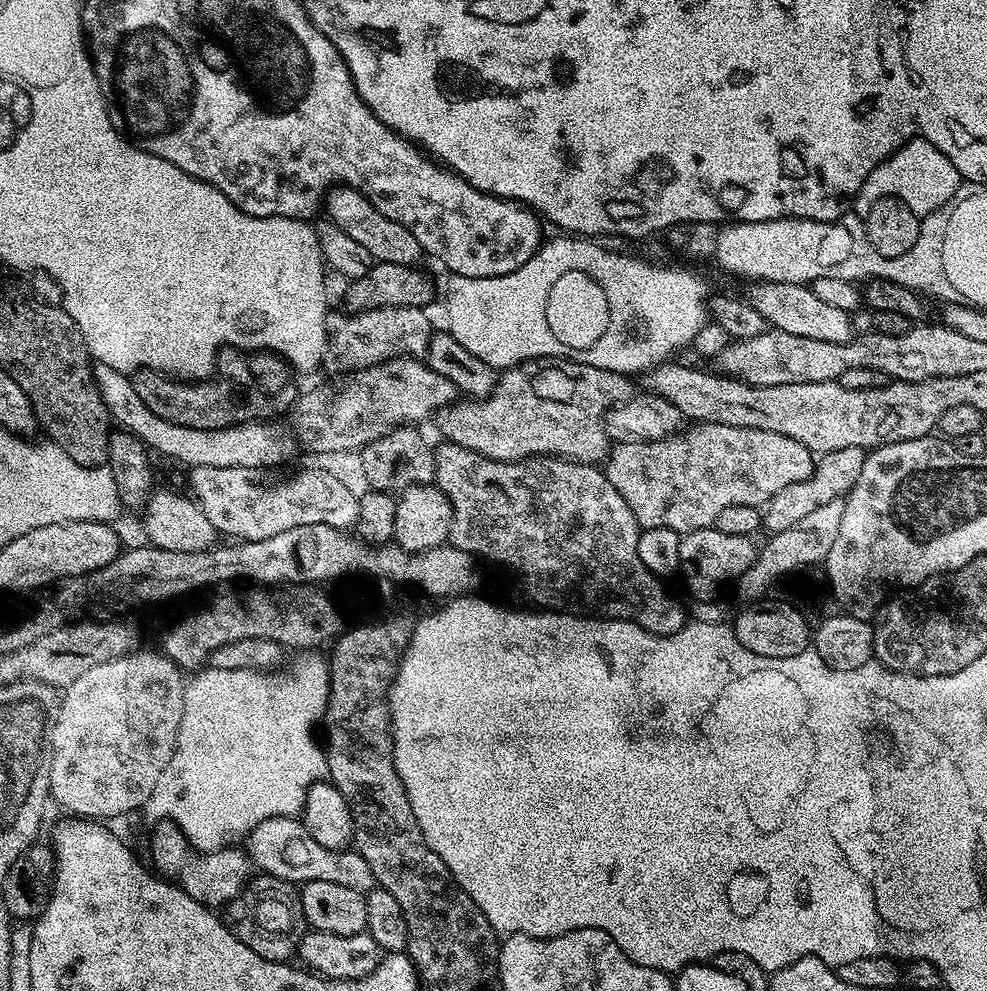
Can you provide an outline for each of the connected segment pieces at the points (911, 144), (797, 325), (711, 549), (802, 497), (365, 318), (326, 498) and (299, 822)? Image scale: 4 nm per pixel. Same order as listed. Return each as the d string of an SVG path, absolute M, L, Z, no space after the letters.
M913 137L897 148L900 149L880 163L855 193L854 208L860 216L867 215L875 202L884 197L900 199L916 215L925 216L949 202L964 182L957 167L928 140Z
M772 281L752 282L747 285L746 303L762 314L765 325L777 332L798 334L798 338L814 338L822 342L850 344L854 339L852 333L853 317L838 310L838 306L829 306L812 293L811 287L804 284L775 284Z
M715 526L694 530L681 535L680 567L688 588L700 600L716 596L724 587L740 579L748 566L755 562L758 551L757 541L751 536L722 534Z
M856 447L823 453L815 461L814 474L810 478L798 482L798 484L787 486L765 505L762 514L762 524L765 531L773 534L788 530L806 518L807 515L818 510L819 507L826 506L829 502L845 497L851 492L852 487L856 485L866 456L865 449Z
M421 307L366 309L364 312L331 317L327 333L328 349L324 351L323 371L355 374L361 369L385 364L397 356L424 358L434 327Z
M200 466L190 475L195 501L217 533L232 534L252 544L277 539L294 526L322 523L348 530L358 523L359 497L341 477L328 472L312 470L276 484L266 484L269 471L256 467Z
M296 816L272 817L262 822L246 836L246 852L253 865L261 873L283 880L292 886L306 882L338 882L338 886L350 886L362 893L377 887L366 858L359 850L330 850L314 842L314 834L305 826L303 819Z

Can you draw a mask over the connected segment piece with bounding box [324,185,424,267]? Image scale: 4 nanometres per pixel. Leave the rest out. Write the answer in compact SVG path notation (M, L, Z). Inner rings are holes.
M347 185L333 187L325 195L324 212L329 221L357 244L363 246L377 263L386 262L413 267L417 265L416 262L420 256L423 257L424 251L418 240L400 223L394 222L393 219L378 211L369 197L362 195L354 188Z

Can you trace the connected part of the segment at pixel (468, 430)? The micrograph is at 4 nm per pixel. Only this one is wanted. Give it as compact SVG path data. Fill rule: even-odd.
M525 362L499 373L496 386L484 399L465 399L465 404L453 403L443 413L444 425L440 432L445 441L460 444L491 460L530 460L533 456L558 456L578 464L595 465L596 455L609 447L604 435L604 415L617 404L631 399L634 389L623 372L611 372L598 366L575 362Z

